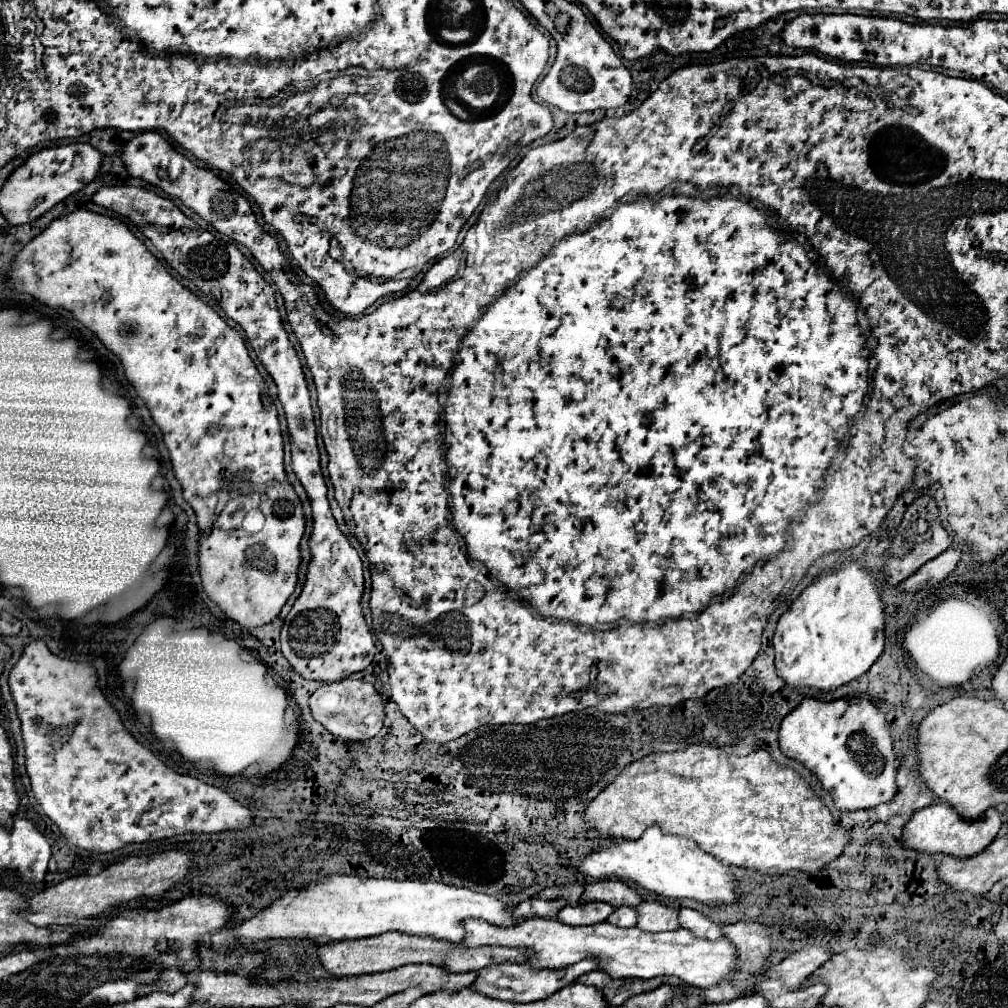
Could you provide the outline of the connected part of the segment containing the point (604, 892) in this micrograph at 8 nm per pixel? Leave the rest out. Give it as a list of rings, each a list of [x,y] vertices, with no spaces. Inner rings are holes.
[[[607,879],[593,885],[585,885],[581,903],[589,903],[589,901],[603,901],[603,903],[609,903],[611,907],[619,907],[619,905],[637,907],[641,903],[635,891],[627,883],[617,881],[617,879]]]

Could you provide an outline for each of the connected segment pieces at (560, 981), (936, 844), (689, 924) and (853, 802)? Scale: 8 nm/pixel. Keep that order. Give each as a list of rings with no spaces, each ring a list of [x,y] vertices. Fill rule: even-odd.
[[[585,959],[585,963],[575,963],[573,967],[567,967],[565,971],[529,971],[529,967],[525,967],[525,963],[523,965],[489,965],[481,971],[477,971],[477,979],[471,985],[471,989],[477,993],[483,993],[487,997],[501,999],[501,1001],[533,1003],[533,1001],[547,999],[555,991],[571,985],[579,975],[589,973],[593,969],[597,969],[597,963],[593,963],[593,959]]]
[[[937,801],[929,807],[917,811],[909,819],[909,823],[903,827],[901,843],[903,843],[903,847],[921,851],[925,855],[945,853],[945,855],[955,855],[955,857],[967,859],[967,857],[981,853],[995,839],[999,829],[1001,829],[1001,815],[997,813],[997,809],[989,809],[989,811],[985,811],[983,817],[967,821],[967,819],[961,819],[945,801]]]
[[[683,907],[679,911],[679,923],[683,929],[691,931],[699,939],[719,939],[721,937],[721,927],[717,923],[709,921],[703,913],[699,913],[695,909]]]
[[[803,699],[797,709],[793,709],[783,721],[779,729],[779,749],[799,763],[803,763],[821,783],[821,787],[833,797],[835,807],[839,811],[859,811],[859,809],[873,809],[881,803],[887,803],[895,797],[895,753],[893,753],[893,739],[889,723],[881,709],[877,709],[869,699],[857,701],[831,701],[823,703],[817,699]]]

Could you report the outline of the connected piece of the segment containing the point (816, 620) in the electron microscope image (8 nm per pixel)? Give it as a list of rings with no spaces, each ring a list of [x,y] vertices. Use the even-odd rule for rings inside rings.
[[[855,561],[841,563],[837,571],[825,573],[819,579],[815,579],[799,595],[799,599],[793,601],[789,611],[781,615],[773,637],[775,667],[779,679],[787,685],[795,685],[797,689],[813,685],[811,689],[817,689],[819,693],[833,693],[835,689],[851,683],[853,679],[869,671],[869,667],[883,653],[883,641],[885,641],[883,623],[885,623],[885,613],[881,597],[877,595],[877,587],[869,571],[857,565]]]

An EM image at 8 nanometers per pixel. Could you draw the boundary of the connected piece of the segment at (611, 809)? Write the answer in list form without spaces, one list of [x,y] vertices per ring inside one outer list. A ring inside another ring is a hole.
[[[691,745],[683,751],[675,751],[675,753],[655,753],[655,755],[647,755],[639,761],[629,763],[619,777],[605,787],[605,791],[601,791],[585,809],[585,821],[593,827],[595,837],[609,837],[609,839],[639,839],[643,835],[643,831],[647,827],[657,825],[665,835],[681,835],[681,837],[689,837],[693,841],[697,841],[697,845],[715,855],[717,859],[721,859],[727,865],[735,865],[735,867],[743,867],[743,869],[753,869],[765,875],[785,875],[793,869],[797,871],[805,871],[805,873],[815,873],[819,869],[823,869],[823,865],[831,863],[833,859],[837,859],[843,853],[843,847],[847,845],[847,829],[843,829],[839,823],[833,825],[833,817],[829,813],[829,809],[823,805],[823,801],[811,791],[811,787],[793,771],[787,767],[779,767],[777,763],[773,763],[773,759],[769,757],[767,751],[753,751],[747,757],[733,757],[725,751],[721,751],[719,747],[713,745]]]

